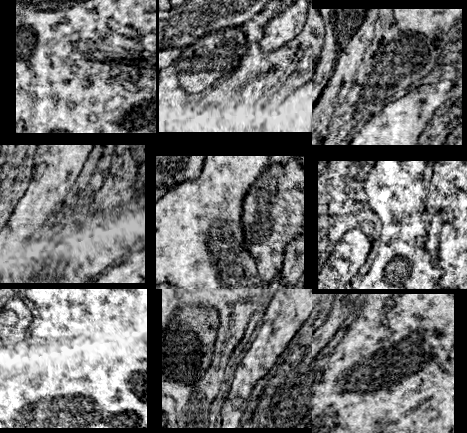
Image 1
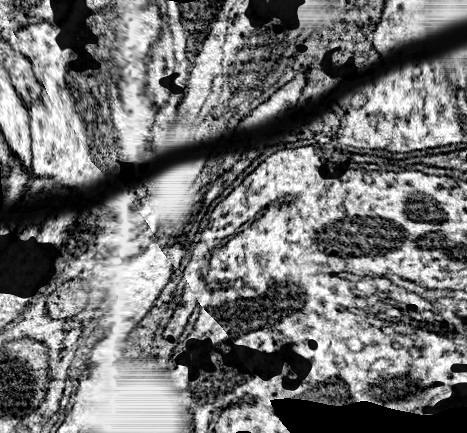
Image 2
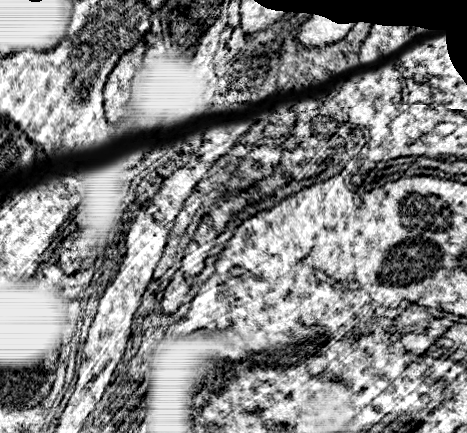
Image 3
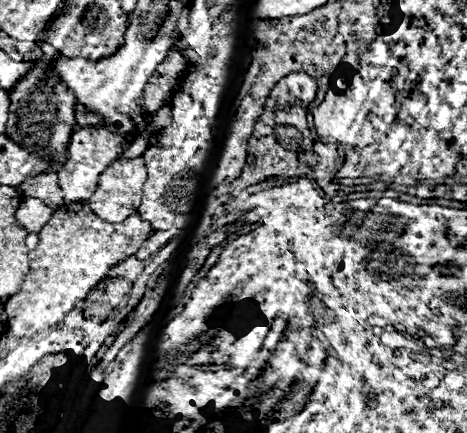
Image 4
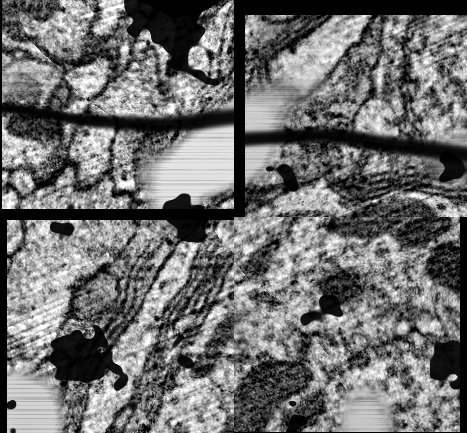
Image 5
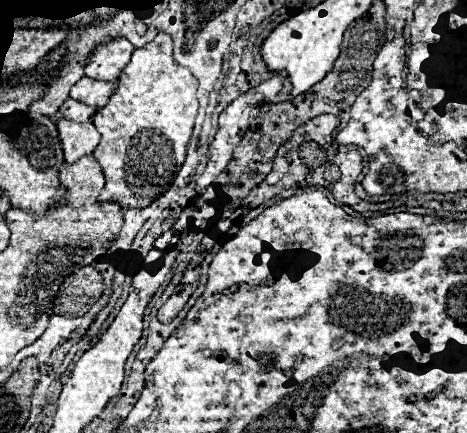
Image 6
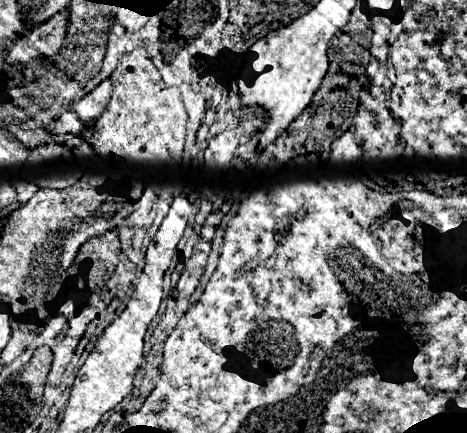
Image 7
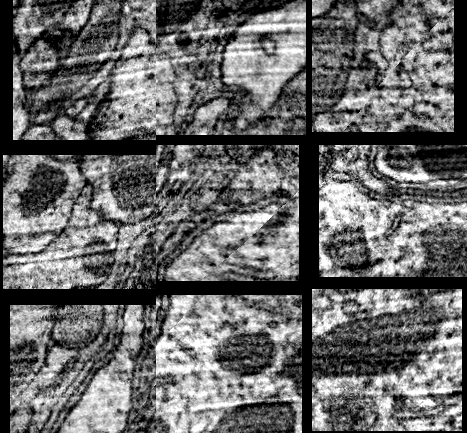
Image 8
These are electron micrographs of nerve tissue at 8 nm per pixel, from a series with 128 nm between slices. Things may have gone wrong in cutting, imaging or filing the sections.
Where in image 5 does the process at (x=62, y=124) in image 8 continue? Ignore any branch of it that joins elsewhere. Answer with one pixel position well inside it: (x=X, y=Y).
(x=90, y=149)

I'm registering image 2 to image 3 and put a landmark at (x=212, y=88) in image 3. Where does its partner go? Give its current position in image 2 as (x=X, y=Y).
(x=225, y=75)

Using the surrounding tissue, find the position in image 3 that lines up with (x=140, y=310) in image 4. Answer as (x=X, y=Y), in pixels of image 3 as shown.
(x=115, y=253)

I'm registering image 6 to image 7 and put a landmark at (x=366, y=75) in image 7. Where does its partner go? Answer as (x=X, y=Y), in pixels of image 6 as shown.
(x=382, y=57)

